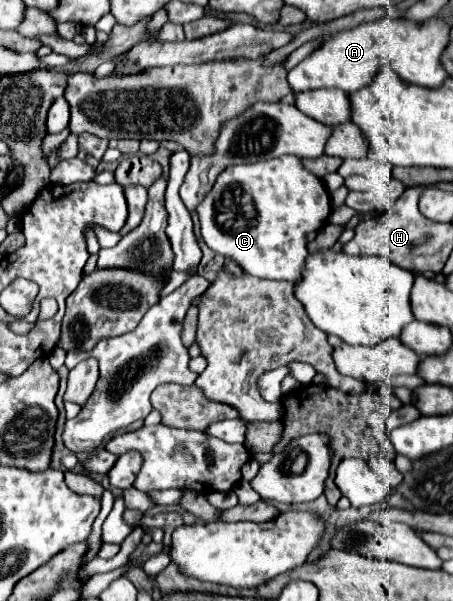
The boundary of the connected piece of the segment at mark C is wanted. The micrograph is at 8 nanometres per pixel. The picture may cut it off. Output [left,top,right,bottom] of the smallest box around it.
[196,156,332,282]

